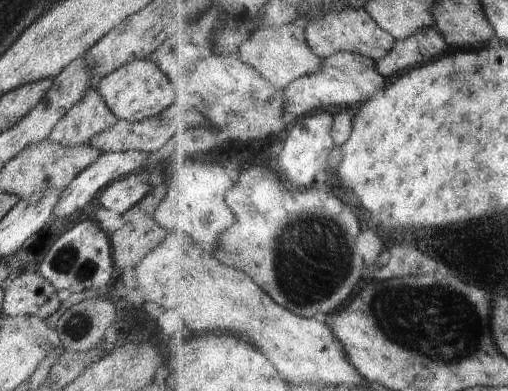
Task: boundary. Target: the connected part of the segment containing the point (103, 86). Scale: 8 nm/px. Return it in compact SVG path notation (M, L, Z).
M149 59L135 60L102 77L94 87L118 120L140 122L174 105L171 81Z

